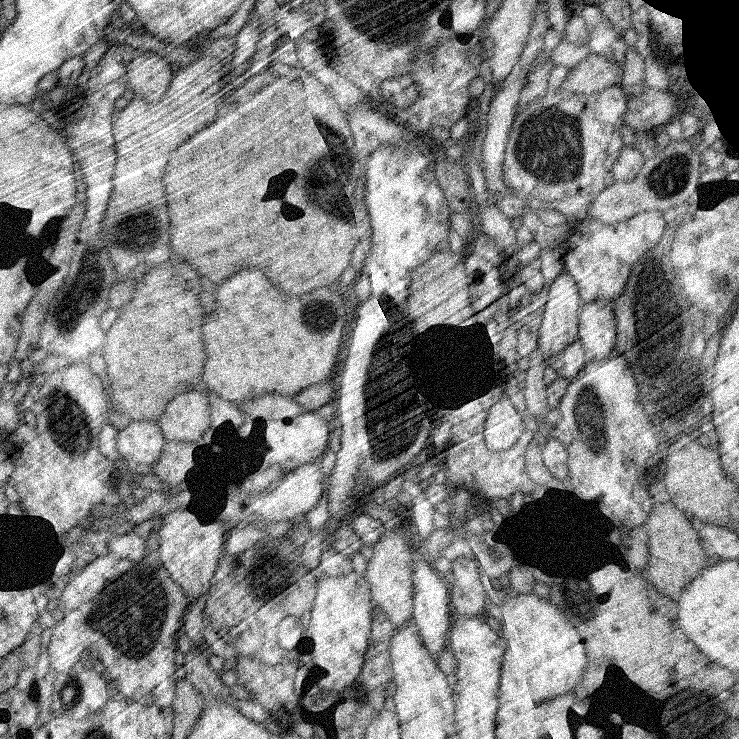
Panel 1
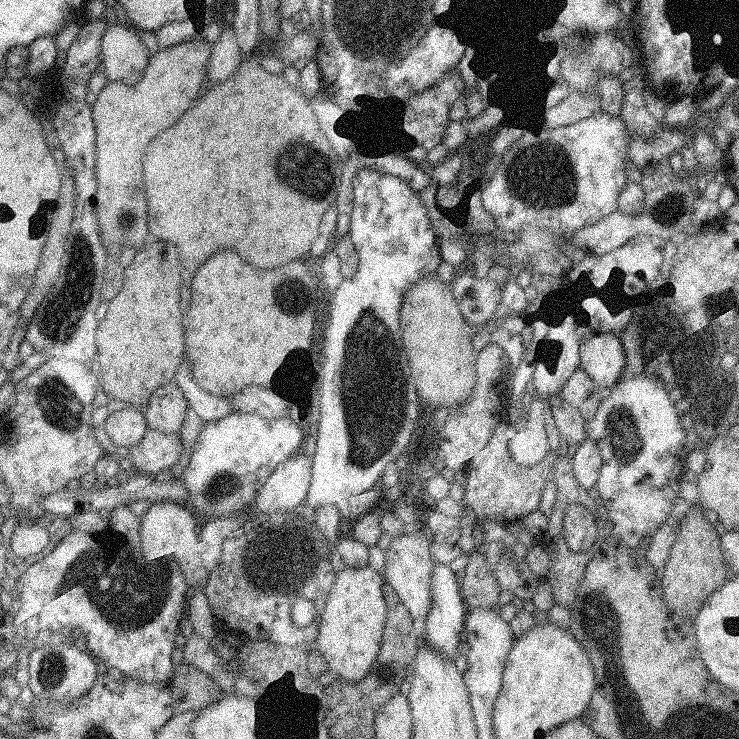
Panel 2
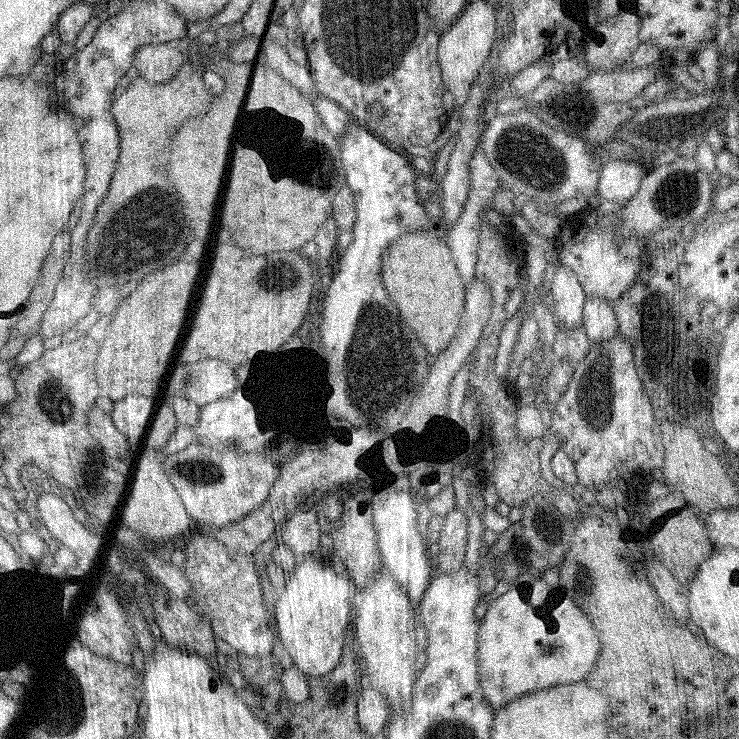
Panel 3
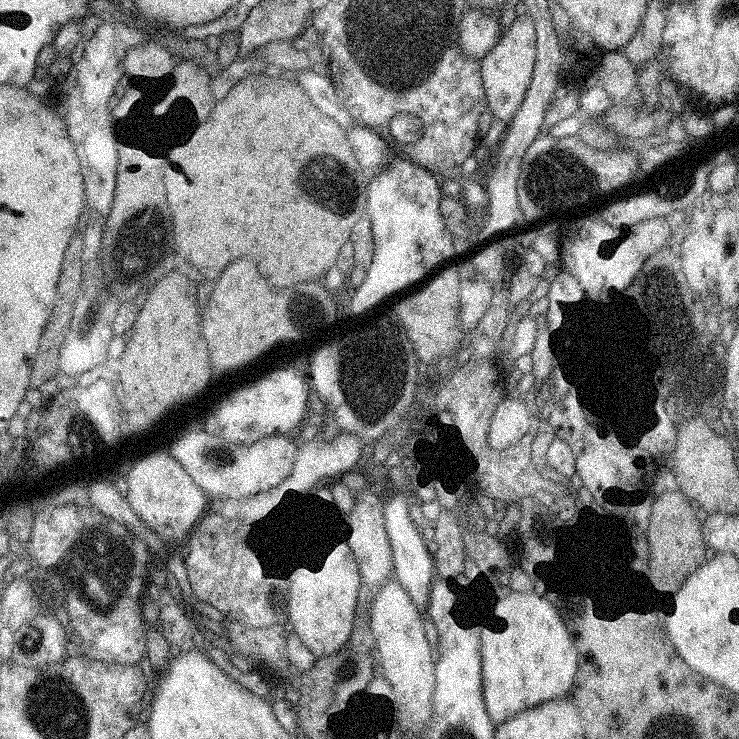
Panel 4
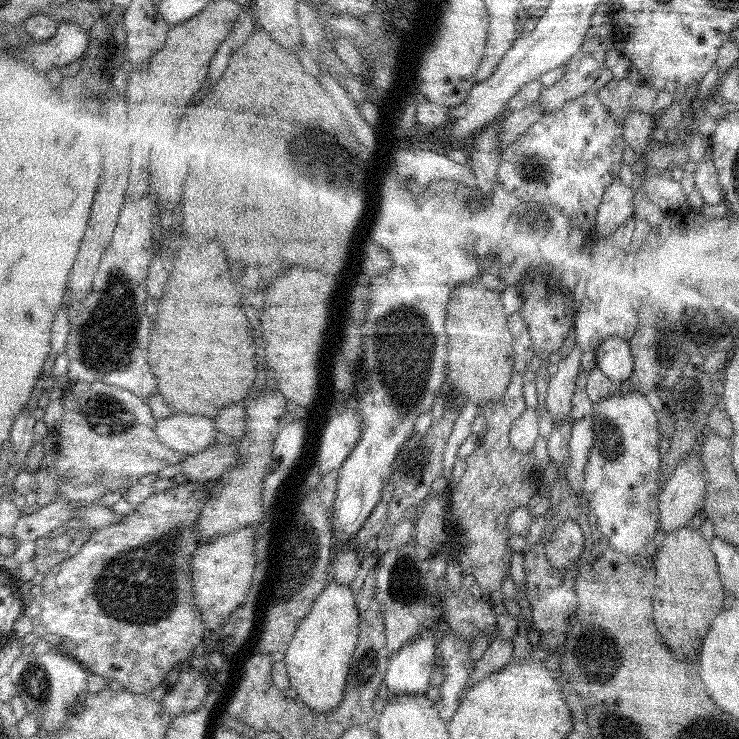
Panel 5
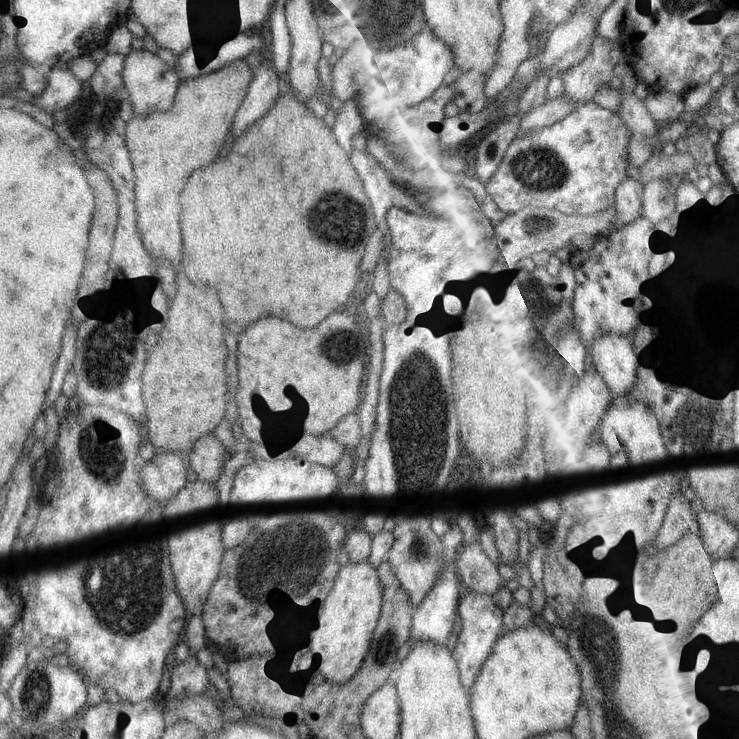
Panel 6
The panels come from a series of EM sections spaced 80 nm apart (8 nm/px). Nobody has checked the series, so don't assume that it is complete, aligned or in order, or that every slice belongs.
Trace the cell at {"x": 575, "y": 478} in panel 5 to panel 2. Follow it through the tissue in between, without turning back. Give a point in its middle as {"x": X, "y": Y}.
{"x": 586, "y": 462}

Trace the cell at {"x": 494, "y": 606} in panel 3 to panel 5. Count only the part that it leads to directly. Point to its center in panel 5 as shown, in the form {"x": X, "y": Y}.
{"x": 514, "y": 717}

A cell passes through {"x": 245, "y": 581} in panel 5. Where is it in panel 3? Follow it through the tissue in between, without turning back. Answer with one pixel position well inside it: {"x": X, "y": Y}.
{"x": 142, "y": 497}

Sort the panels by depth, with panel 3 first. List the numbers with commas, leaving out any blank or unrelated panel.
3, 4, 1, 2, 6, 5

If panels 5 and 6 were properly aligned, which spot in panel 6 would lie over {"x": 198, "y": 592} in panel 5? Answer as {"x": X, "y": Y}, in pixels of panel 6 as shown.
{"x": 178, "y": 585}

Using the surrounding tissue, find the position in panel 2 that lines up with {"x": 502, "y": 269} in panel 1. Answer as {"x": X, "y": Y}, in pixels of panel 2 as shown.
{"x": 492, "y": 292}

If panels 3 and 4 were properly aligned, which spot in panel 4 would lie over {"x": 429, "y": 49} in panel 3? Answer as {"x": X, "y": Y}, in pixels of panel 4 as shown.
{"x": 468, "y": 63}

